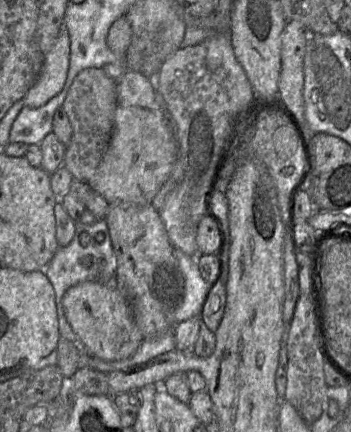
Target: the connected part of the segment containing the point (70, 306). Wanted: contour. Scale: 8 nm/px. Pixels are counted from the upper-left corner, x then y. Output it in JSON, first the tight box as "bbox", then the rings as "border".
{"bbox":[62,281,144,361],"border":[[[94,281],[70,287],[62,298],[62,306],[68,323],[77,335],[85,351],[106,361],[118,361],[133,356],[144,340],[136,327],[129,307],[115,285]]]}

